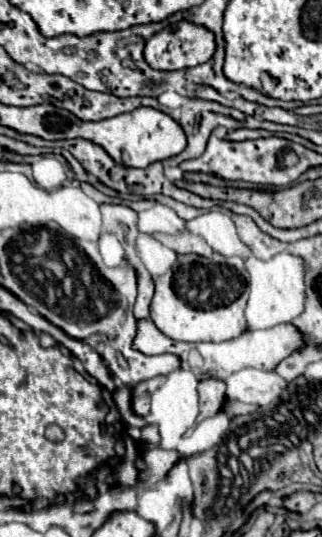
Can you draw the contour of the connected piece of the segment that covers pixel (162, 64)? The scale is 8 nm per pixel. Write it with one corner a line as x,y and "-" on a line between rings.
179,21
173,29
161,29
159,33
151,35
145,43
145,61
159,71
175,71
175,69
185,69
185,67
195,67
213,57
215,51
215,39
213,33
201,25
189,23
189,21

